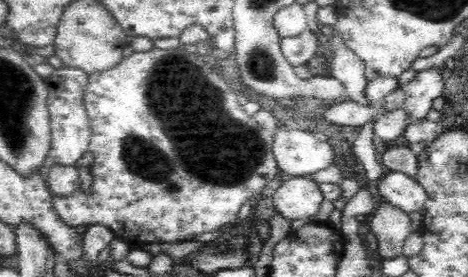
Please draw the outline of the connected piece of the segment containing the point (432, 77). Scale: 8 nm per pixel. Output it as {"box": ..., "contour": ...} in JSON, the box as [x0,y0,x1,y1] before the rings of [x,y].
{"box":[400,67,445,124],"contour":[[[439,67],[417,71],[411,82],[400,86],[406,98],[401,108],[410,114],[412,124],[426,119],[432,110],[433,100],[443,95],[445,84],[441,74]]]}

